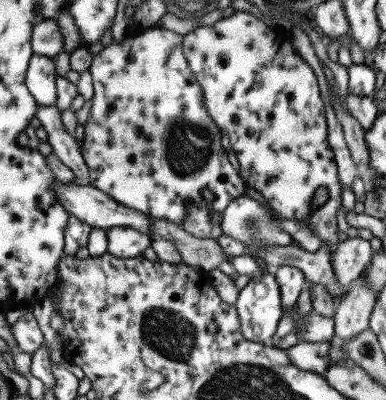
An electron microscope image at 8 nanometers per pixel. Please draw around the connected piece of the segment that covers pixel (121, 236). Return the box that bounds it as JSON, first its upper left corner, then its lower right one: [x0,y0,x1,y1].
[107,227,152,259]

